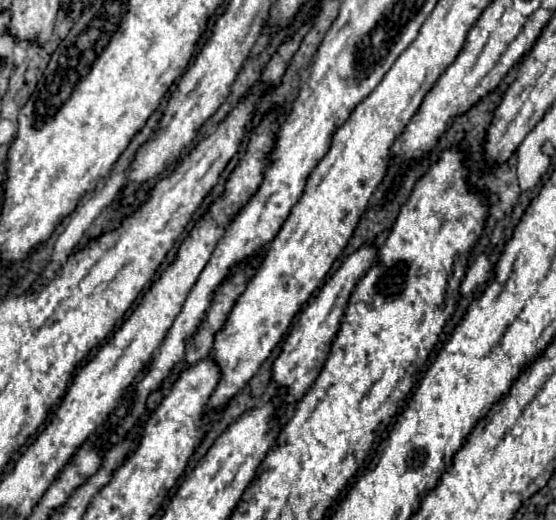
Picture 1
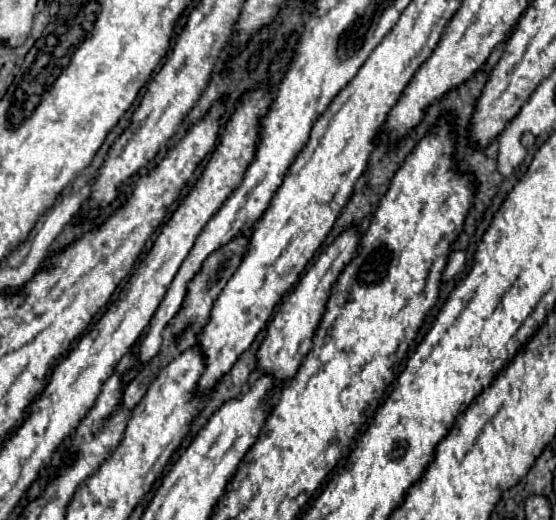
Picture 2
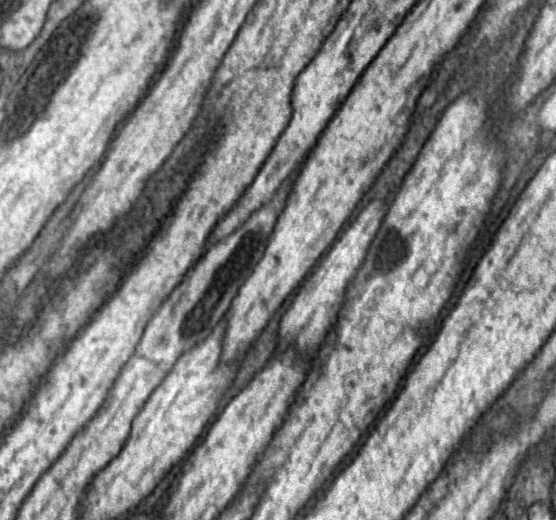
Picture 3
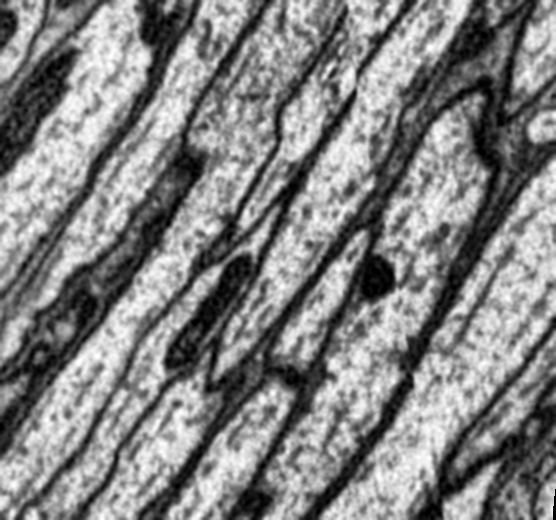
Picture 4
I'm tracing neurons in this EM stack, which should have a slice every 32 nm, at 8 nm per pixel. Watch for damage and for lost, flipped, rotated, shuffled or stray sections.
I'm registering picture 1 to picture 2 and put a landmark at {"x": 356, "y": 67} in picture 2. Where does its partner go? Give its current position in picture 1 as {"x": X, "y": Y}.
{"x": 378, "y": 75}

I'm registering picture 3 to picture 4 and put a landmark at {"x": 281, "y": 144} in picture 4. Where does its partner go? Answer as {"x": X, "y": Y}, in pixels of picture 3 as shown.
{"x": 296, "y": 113}

